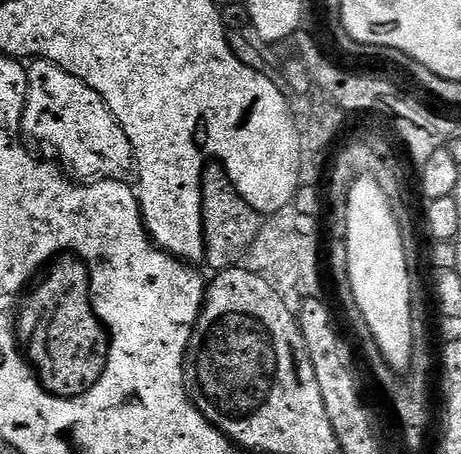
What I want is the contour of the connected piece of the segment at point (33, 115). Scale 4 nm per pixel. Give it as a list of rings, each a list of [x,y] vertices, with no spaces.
[[[33,60],[27,71],[28,90],[24,114],[20,116],[23,132],[49,145],[60,156],[59,164],[77,182],[127,178],[134,169],[130,139],[126,139],[126,131],[122,131],[98,91],[86,87],[82,79],[62,71],[52,61]]]

